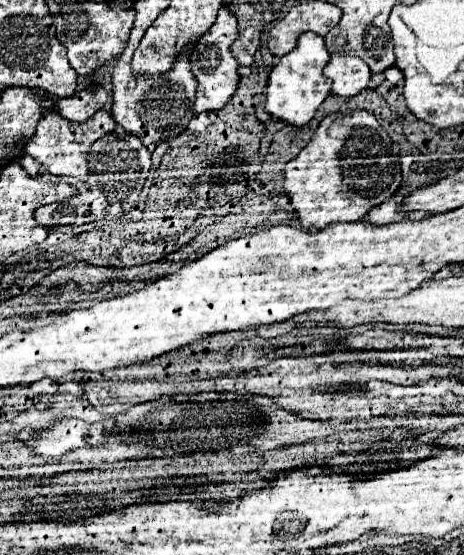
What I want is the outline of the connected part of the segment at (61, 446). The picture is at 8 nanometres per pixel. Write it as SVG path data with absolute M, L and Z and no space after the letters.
M57 418L53 420L51 429L33 430L24 428L16 438L26 441L33 454L50 459L58 459L68 451L83 445L99 445L103 436L114 429L114 421L108 419L101 423L87 424L75 418Z

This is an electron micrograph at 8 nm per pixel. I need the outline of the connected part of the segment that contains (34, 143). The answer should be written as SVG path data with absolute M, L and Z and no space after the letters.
M46 97L46 99L42 99L42 119L38 121L36 133L32 135L32 139L26 145L26 153L30 157L34 157L38 163L42 163L52 175L84 179L88 173L88 149L90 149L90 145L96 139L104 137L106 133L114 131L114 125L116 125L114 117L104 109L100 109L94 117L86 119L84 123L68 121L56 109L56 101L52 97Z

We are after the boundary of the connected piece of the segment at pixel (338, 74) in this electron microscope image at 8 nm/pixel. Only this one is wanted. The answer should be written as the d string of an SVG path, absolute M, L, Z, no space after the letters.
M332 55L324 75L332 79L332 91L342 97L352 97L366 89L372 71L360 57Z

